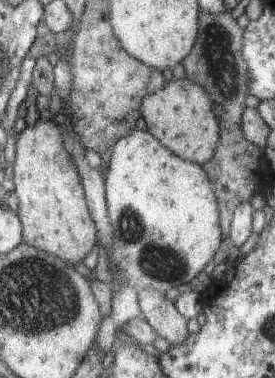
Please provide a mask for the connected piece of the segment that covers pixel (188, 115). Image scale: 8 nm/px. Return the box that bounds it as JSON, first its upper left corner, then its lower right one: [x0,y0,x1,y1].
[140,78,220,165]

